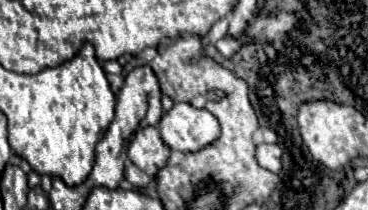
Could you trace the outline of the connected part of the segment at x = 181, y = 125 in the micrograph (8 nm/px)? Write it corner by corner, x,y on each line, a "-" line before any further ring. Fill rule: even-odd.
183,102
163,114
159,132
163,142
179,152
197,152
213,144
221,134
219,122
211,112
197,110

